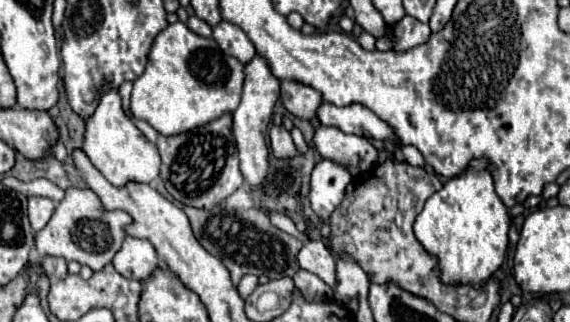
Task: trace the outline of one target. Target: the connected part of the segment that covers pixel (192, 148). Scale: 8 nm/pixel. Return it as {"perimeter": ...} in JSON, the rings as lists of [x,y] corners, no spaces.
{"perimeter":[[[125,81],[119,87],[119,95],[123,99],[123,109],[127,113],[127,117],[135,123],[135,127],[151,141],[157,145],[159,153],[163,155],[163,163],[161,163],[161,179],[167,187],[167,191],[173,195],[173,199],[177,199],[183,205],[191,205],[197,209],[213,209],[217,203],[223,203],[229,195],[233,195],[241,183],[243,183],[243,175],[239,171],[239,159],[237,159],[237,147],[235,147],[235,139],[233,139],[233,117],[231,113],[201,125],[193,131],[181,133],[181,135],[173,135],[173,137],[163,137],[161,133],[157,133],[147,121],[135,119],[131,109],[129,109],[129,97],[131,97],[131,81]]]}

